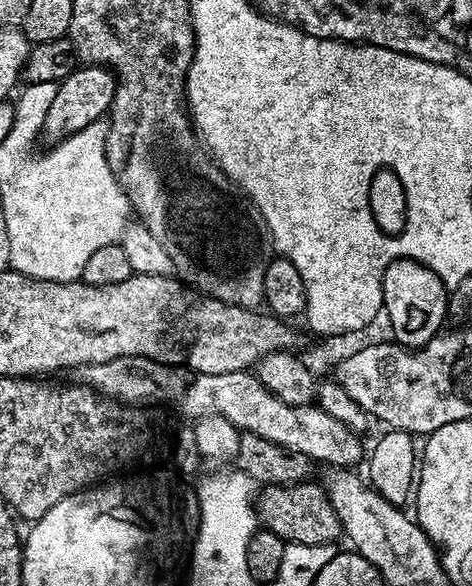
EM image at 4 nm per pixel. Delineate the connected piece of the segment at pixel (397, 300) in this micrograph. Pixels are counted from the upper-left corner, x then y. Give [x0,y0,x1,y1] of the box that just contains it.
[383,257,449,351]

